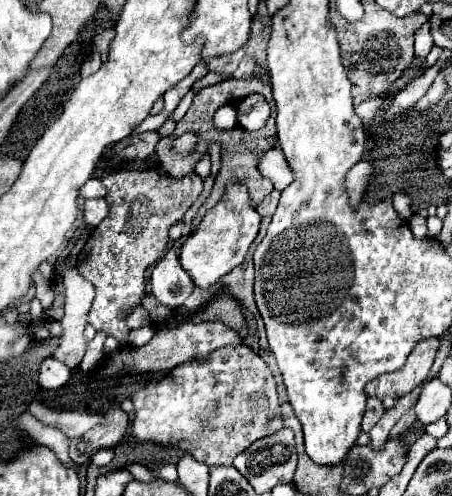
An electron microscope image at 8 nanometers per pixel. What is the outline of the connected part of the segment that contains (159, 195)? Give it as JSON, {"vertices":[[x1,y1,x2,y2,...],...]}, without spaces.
{"vertices":[[120,170,108,174,102,184,108,190,104,198,110,212,88,238,78,256,76,268,96,288,88,322,96,330,104,330,108,336,118,338,120,344,126,344,130,330,124,320,120,320,120,310,136,306,144,298,144,272,164,256,170,240,168,230,180,222,186,210,198,200,202,178,194,172,180,180,172,180,162,170]]}

